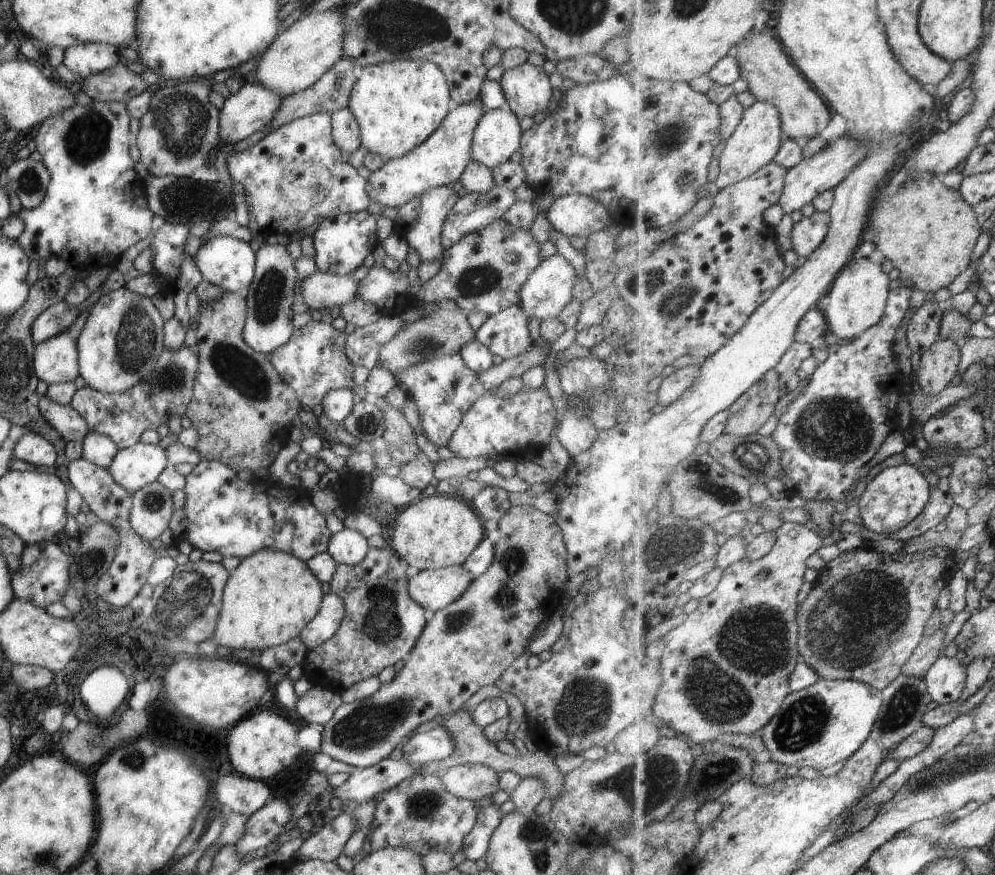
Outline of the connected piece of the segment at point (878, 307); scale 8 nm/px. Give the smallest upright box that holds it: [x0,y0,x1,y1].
[819,255,889,341]

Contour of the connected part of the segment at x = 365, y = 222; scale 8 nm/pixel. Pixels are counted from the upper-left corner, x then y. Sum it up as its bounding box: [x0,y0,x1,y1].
[311,209,379,275]

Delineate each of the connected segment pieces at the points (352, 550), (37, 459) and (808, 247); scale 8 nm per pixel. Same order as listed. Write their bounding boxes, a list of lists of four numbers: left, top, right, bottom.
[[327,527,367,565],[12,430,56,468],[790,211,831,259]]

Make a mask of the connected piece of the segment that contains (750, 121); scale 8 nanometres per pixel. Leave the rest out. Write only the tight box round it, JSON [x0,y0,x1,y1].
[715,100,782,190]

